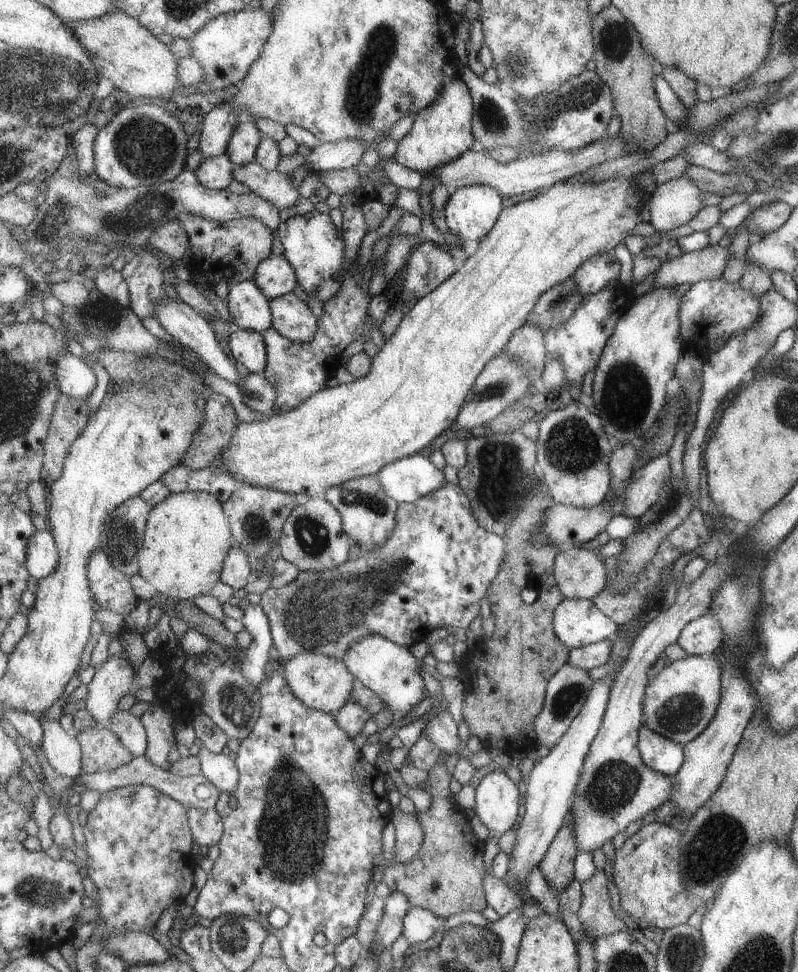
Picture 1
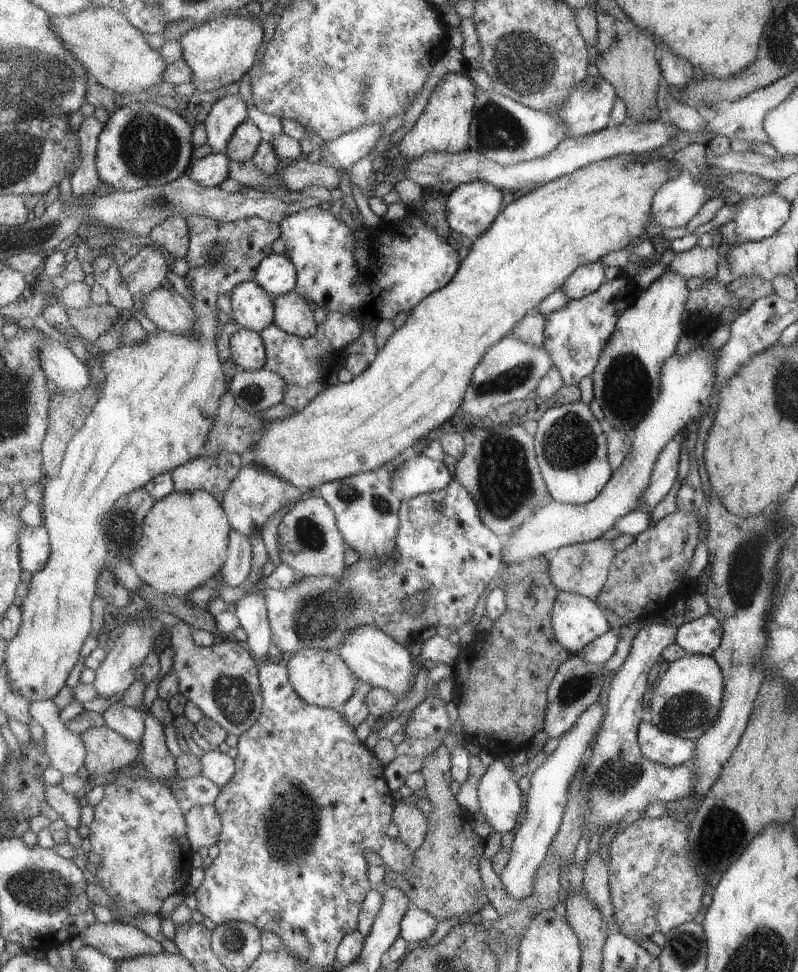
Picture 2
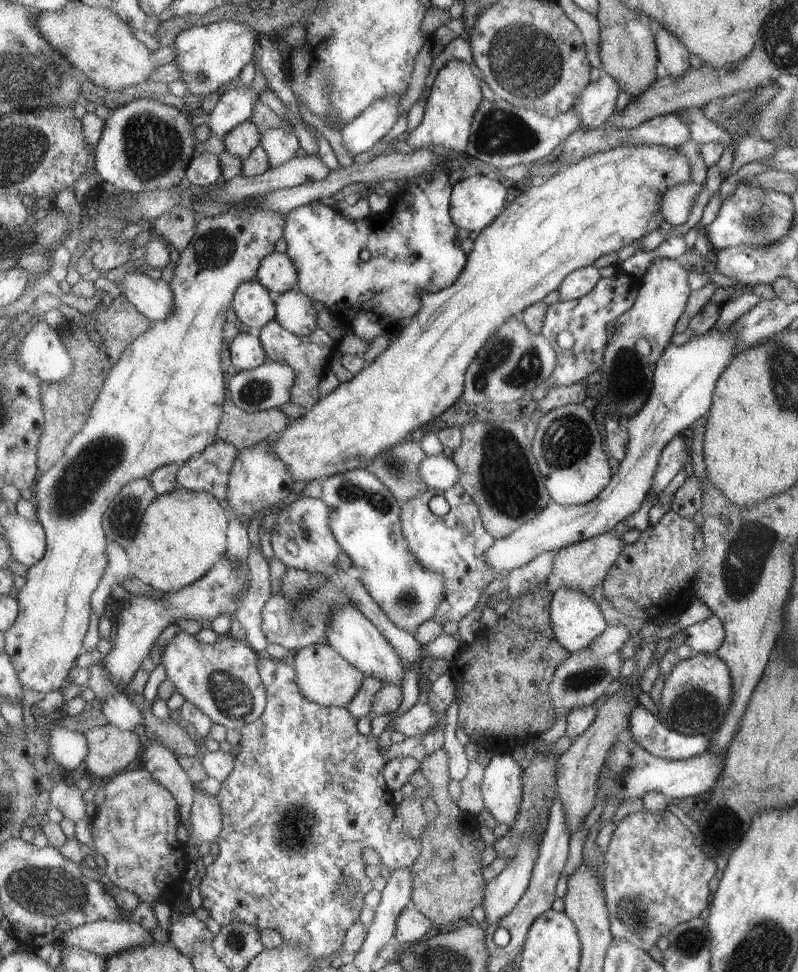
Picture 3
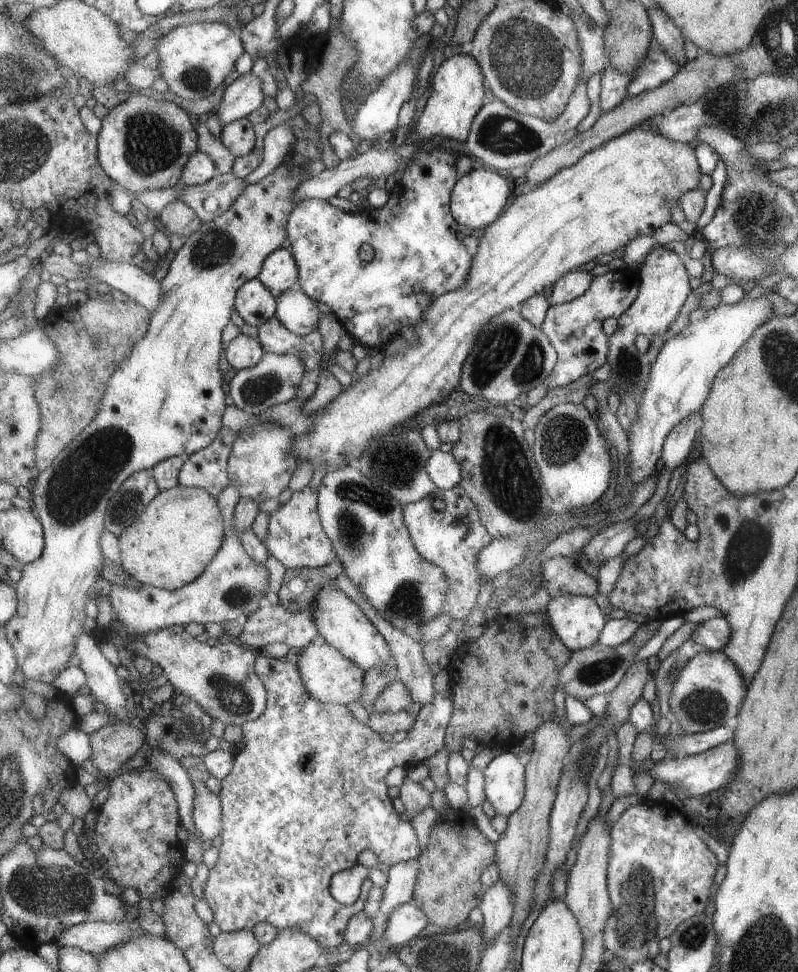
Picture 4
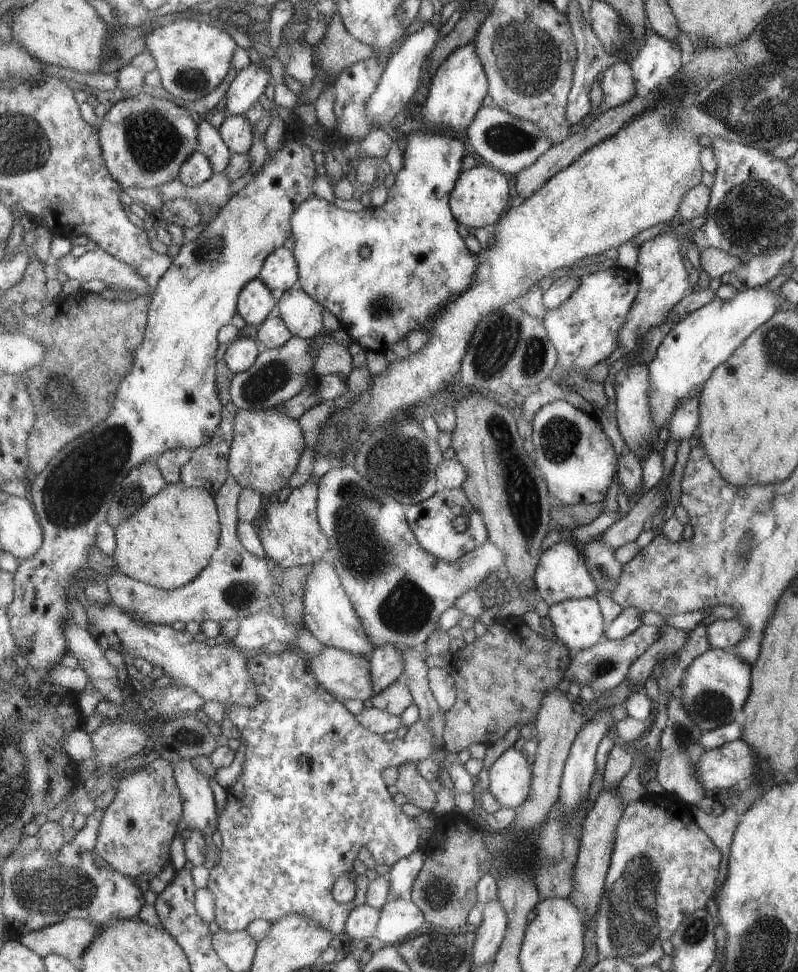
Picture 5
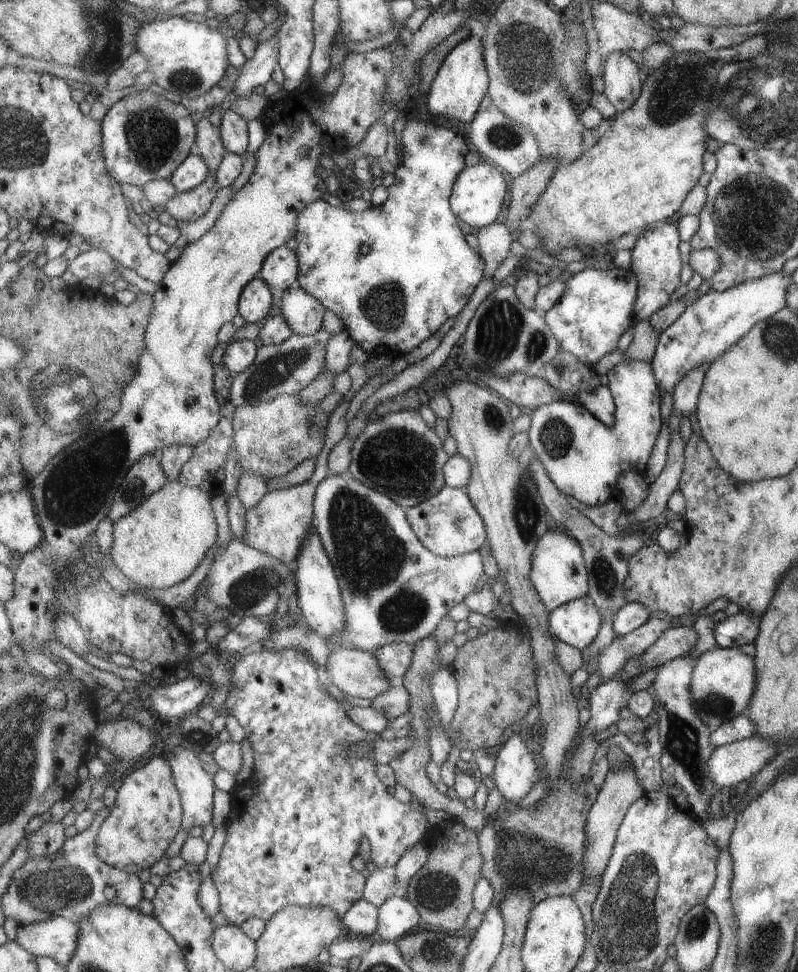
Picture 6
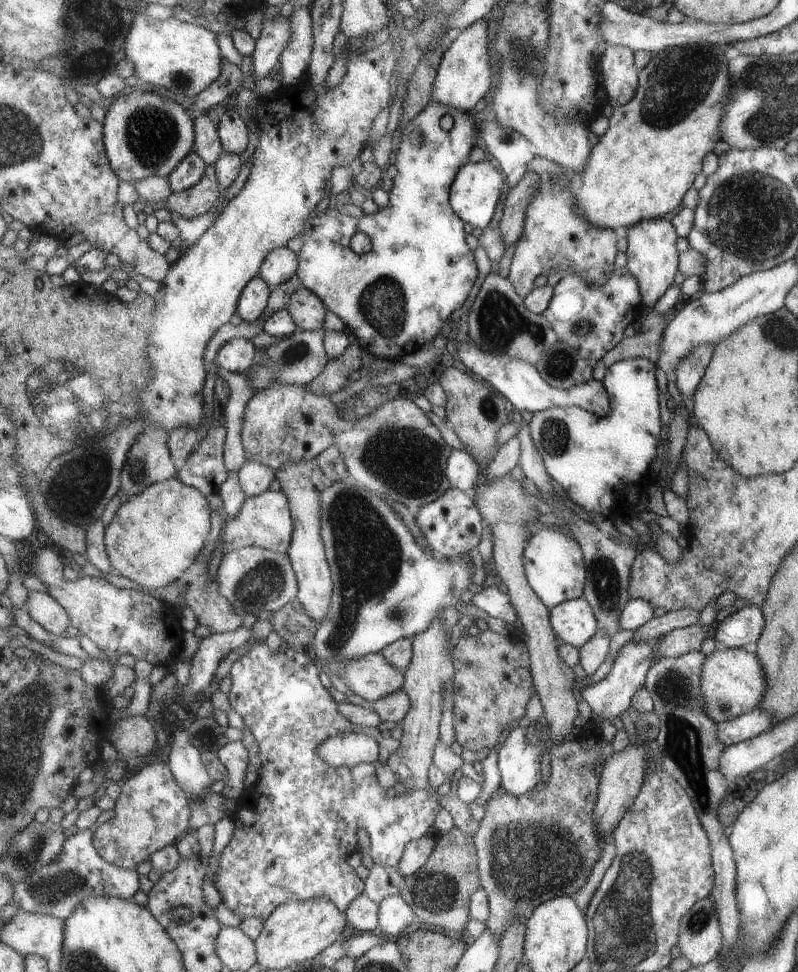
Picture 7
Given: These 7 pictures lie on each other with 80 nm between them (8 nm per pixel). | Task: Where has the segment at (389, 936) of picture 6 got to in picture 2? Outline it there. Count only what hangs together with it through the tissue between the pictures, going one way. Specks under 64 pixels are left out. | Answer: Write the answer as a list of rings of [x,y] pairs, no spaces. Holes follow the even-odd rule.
[[[412,906],[403,917],[401,937],[409,946],[424,944],[423,940],[427,940],[437,930],[439,921],[431,913]]]

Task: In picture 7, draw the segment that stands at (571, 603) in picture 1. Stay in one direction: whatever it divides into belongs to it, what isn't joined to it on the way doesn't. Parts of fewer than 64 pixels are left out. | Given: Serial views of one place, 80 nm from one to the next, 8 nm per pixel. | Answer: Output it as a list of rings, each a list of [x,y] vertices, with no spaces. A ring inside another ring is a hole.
[[[584,596],[554,606],[550,619],[560,641],[577,648],[584,647],[599,630],[592,604]]]

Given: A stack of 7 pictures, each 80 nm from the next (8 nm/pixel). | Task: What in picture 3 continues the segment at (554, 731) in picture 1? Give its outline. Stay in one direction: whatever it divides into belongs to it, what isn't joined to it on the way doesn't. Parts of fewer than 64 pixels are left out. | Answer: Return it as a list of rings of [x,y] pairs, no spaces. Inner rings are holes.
[[[591,649],[571,653],[569,660],[566,660],[557,669],[552,687],[550,688],[556,712],[554,719],[561,715],[566,718],[571,708],[591,706],[593,701],[597,700],[599,696],[607,696],[622,678],[621,666],[623,666],[623,660],[621,660],[621,654],[619,653],[604,657],[600,657]]]

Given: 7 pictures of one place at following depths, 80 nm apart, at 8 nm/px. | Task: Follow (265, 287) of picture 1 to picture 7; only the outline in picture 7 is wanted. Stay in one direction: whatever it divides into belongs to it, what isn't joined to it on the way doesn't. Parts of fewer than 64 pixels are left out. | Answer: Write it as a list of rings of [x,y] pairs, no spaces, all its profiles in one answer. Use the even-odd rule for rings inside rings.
[[[277,247],[272,250],[261,265],[259,274],[269,283],[279,286],[287,280],[291,280],[300,265],[298,254],[295,254],[291,248]]]

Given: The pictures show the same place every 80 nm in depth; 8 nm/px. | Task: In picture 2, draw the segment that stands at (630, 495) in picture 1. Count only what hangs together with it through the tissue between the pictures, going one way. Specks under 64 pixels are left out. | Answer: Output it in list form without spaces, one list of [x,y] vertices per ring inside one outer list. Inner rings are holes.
[[[676,439],[667,443],[661,451],[651,475],[651,484],[639,501],[638,509],[649,513],[669,494],[679,474],[681,446],[680,441]]]

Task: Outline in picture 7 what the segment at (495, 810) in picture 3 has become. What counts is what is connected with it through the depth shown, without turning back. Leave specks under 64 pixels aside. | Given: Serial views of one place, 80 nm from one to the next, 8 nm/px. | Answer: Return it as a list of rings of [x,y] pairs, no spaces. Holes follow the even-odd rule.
[[[527,727],[514,728],[507,736],[506,741],[498,747],[498,768],[501,774],[501,786],[505,787],[507,791],[515,796],[524,795],[526,792],[533,790],[539,783],[542,782],[543,772],[541,772],[541,748],[543,748],[543,740],[540,746],[529,745],[527,740]]]

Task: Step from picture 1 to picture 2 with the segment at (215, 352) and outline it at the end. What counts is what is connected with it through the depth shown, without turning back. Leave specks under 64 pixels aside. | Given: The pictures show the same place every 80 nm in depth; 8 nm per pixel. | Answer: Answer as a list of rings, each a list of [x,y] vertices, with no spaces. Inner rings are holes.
[[[163,283],[145,293],[140,300],[143,316],[151,320],[159,329],[184,333],[192,331],[197,315],[188,300],[183,298],[172,285]]]

